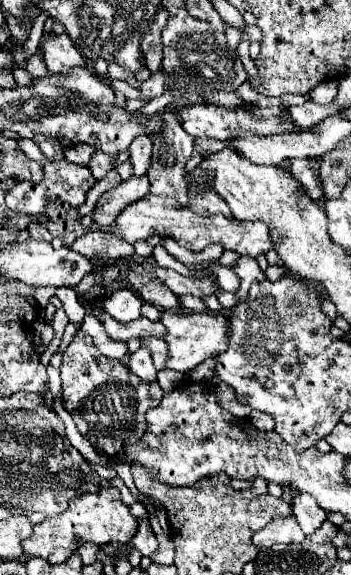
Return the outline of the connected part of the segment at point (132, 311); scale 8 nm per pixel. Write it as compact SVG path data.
M118 289L110 297L102 301L102 307L106 313L110 313L120 323L130 323L140 317L142 299L130 291L130 289Z

